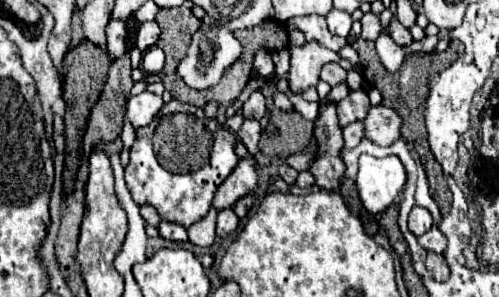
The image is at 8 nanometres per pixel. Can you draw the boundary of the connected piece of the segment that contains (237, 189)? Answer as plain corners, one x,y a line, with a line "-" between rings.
240,159
238,165
234,167
234,171
226,177
226,181
218,187
216,195
214,195
214,207
220,209
228,209
234,205
234,201
238,201
238,197
244,197
250,193
250,189
256,187
258,175
254,169
254,163
250,159

